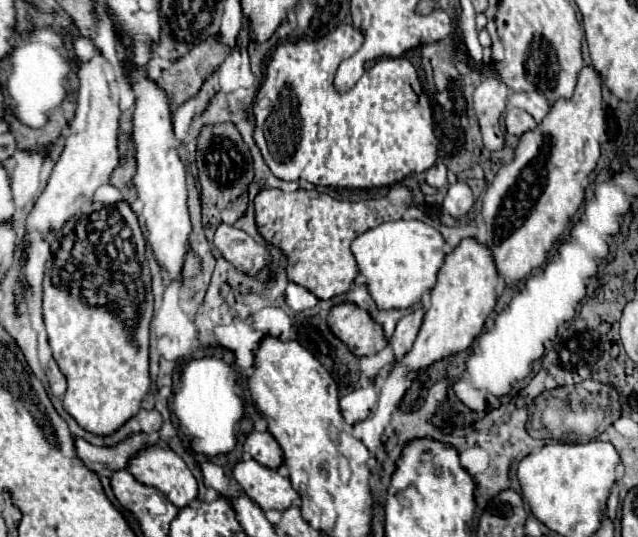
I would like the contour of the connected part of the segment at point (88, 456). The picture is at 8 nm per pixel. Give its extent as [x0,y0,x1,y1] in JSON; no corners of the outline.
[76,433,148,471]

